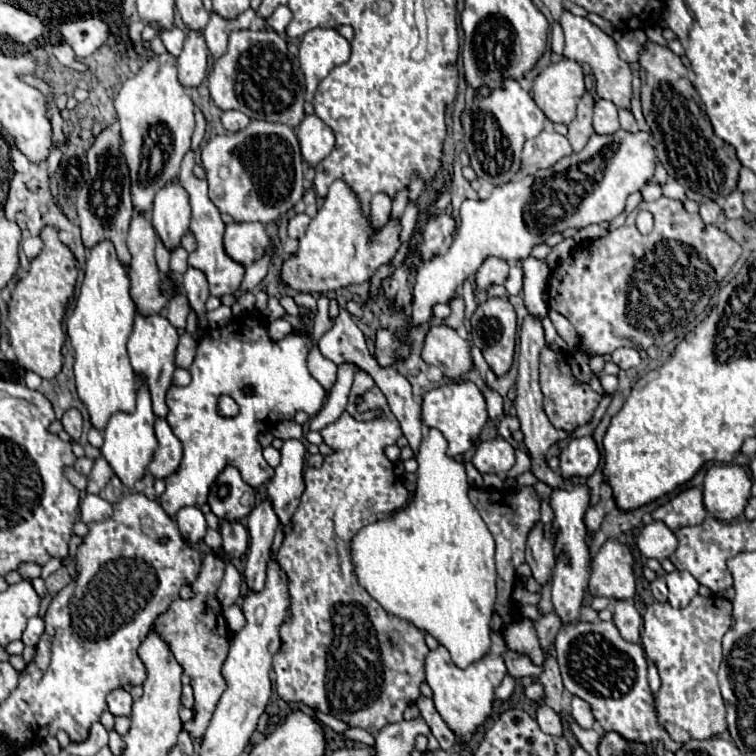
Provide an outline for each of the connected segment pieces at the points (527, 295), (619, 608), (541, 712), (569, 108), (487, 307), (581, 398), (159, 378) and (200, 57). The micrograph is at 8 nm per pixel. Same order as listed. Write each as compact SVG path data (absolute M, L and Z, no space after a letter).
M527 257L521 261L523 269L523 303L529 311L529 315L537 321L543 321L547 317L547 283L551 269L543 259Z
M617 599L613 601L613 623L617 625L623 639L637 643L639 629L641 629L641 615L635 609L631 599Z
M539 705L539 709L537 709L537 723L539 723L541 731L547 733L547 735L553 735L553 737L561 737L563 735L561 717L553 709L549 709L547 705Z
M561 59L549 65L533 81L533 99L553 123L569 123L585 93L583 71L577 61Z
M489 297L485 303L481 303L471 317L471 337L475 347L483 351L483 357L487 365L493 369L493 373L497 377L503 377L513 363L515 337L517 337L517 321L515 321L513 305L501 297Z
M549 347L541 349L541 361L539 361L539 383L541 383L541 391L543 391L543 409L551 421L553 427L557 429L565 429L565 431L573 431L581 425L585 425L587 421L591 421L593 411L597 409L601 395L595 393L589 385L579 385L575 383L569 365L565 361L563 353L555 353Z
M137 313L135 315L135 323L133 323L133 331L127 343L127 351L131 357L131 365L135 369L137 375L143 375L149 391L151 391L151 399L153 399L153 413L159 417L167 415L167 405L165 405L165 393L171 387L171 377L175 371L175 349L177 349L177 329L169 323L167 317L163 315L145 315L145 313Z
M187 31L183 53L177 57L177 69L179 69L179 81L191 89L197 87L205 75L207 75L207 57L209 49L205 45L203 31Z

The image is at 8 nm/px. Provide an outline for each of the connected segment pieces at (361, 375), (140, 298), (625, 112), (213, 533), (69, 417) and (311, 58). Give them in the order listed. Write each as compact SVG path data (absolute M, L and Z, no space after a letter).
M359 369L357 373L355 373L355 383L353 383L353 389L351 389L351 395L349 395L349 403L347 403L347 411L349 413L353 413L353 417L357 417L357 419L361 419L361 415L357 413L357 399L365 393L365 391L369 391L371 387L373 387L375 383L373 383L373 379L371 379L371 375L367 373L367 371L363 371L363 369Z
M141 211L133 213L127 247L133 255L129 265L131 293L137 309L145 309L145 313L159 313L163 305L167 305L167 297L157 293L157 265L155 265L155 241L157 233L149 221L149 217Z
M619 109L619 123L621 123L621 129L625 129L625 131L637 131L639 129L637 121L629 109Z
M207 529L203 541L205 541L205 545L207 545L211 551L215 551L215 553L221 549L221 535L219 535L217 529Z
M69 409L69 411L65 411L61 423L63 423L63 429L71 435L71 439L73 439L73 441L79 441L81 429L83 429L83 415L79 413L79 409Z
M311 29L303 35L299 45L299 63L307 81L307 101L313 101L315 89L329 71L349 61L351 45L343 39L337 29Z

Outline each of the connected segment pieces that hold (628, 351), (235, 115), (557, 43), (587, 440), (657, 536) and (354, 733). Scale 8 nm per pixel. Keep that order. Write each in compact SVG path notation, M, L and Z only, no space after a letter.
M621 347L621 349L617 349L611 355L611 361L615 365L619 365L619 369L627 371L631 367L637 367L641 363L641 357L639 357L639 351L637 349L633 349L633 347Z
M225 111L223 117L221 117L221 121L223 121L223 127L225 127L227 131L237 133L237 131L245 129L251 119L249 119L245 113L241 113L241 111Z
M555 23L551 29L551 49L553 49L553 53L559 53L559 55L563 51L563 31L561 31L559 23Z
M591 435L577 437L577 439L571 439L569 445L561 451L559 461L561 461L559 467L561 467L563 479L573 477L573 475L587 479L597 469L599 461L601 461L601 453Z
M653 521L641 529L637 547L645 557L653 557L661 561L677 549L677 537L663 521Z
M349 729L349 731L345 731L345 737L353 739L353 741L361 741L365 745L373 745L375 743L373 735L369 731L365 731L365 729Z

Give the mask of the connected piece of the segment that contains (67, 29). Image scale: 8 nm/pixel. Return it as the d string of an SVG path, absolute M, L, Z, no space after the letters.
M99 17L67 21L59 25L59 31L63 39L67 39L67 43L73 45L73 51L77 51L79 59L93 55L109 37L109 27Z

